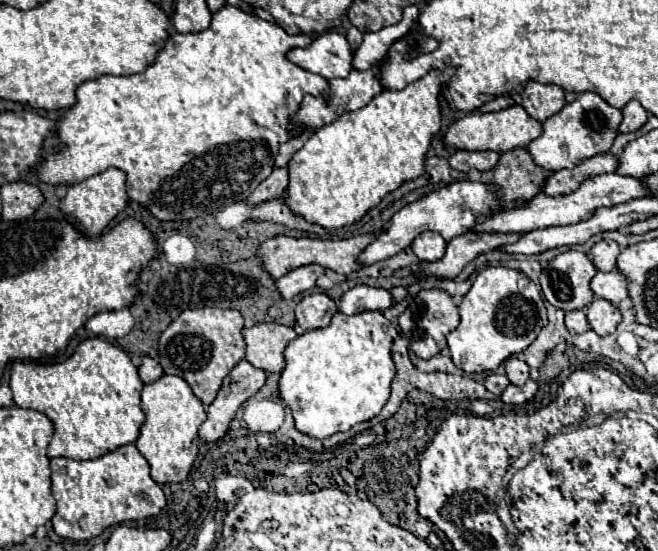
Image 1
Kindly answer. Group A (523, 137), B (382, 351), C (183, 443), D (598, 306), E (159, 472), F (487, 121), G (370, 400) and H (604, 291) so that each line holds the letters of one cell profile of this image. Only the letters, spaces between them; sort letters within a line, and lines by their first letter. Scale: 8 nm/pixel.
A F
B G
C E
D
H

